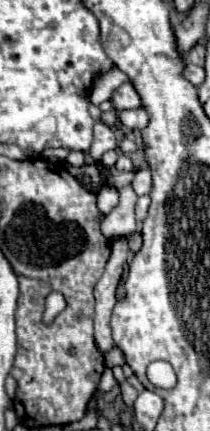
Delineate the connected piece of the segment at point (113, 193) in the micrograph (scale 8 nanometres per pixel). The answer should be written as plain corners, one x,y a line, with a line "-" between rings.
105,185
105,189
97,193
97,203
99,203
99,211
107,215
119,203
119,191
111,185

